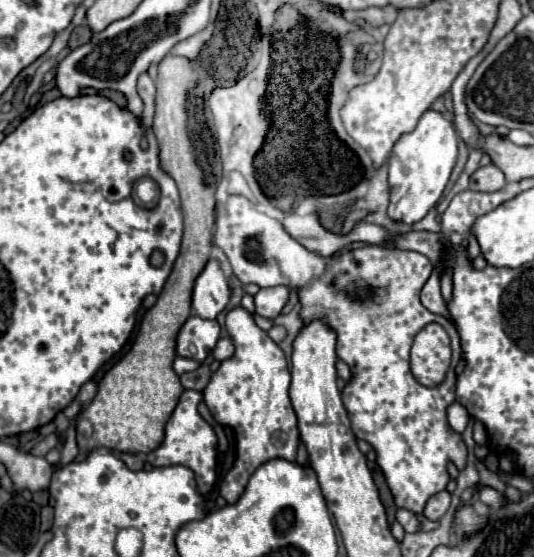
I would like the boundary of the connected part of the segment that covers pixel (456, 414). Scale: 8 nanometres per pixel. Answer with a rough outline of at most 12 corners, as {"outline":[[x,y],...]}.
{"outline":[[460,403],[448,407],[448,423],[462,433],[468,423],[468,411]]}

